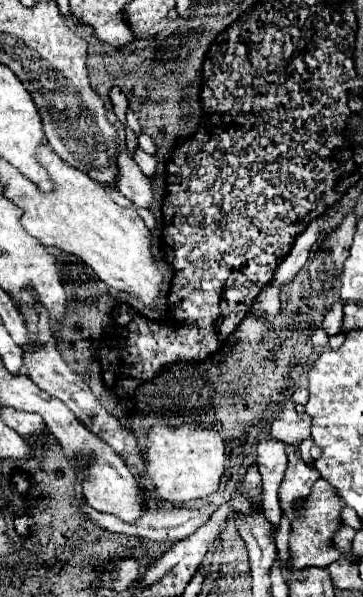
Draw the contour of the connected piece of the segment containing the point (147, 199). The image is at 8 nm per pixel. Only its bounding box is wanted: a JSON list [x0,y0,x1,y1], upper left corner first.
[118,152,154,210]

